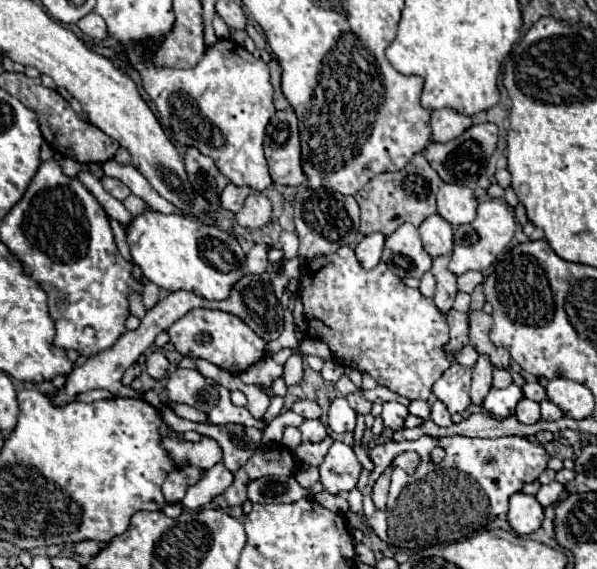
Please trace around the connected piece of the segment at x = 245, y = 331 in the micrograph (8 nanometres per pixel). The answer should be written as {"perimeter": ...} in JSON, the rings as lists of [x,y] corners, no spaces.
{"perimeter":[[[193,309],[183,319],[175,321],[167,329],[175,351],[183,357],[191,359],[207,359],[209,363],[227,369],[235,375],[241,375],[251,365],[265,357],[265,339],[261,339],[249,325],[241,323],[237,315],[229,315],[227,311],[217,309]]]}

